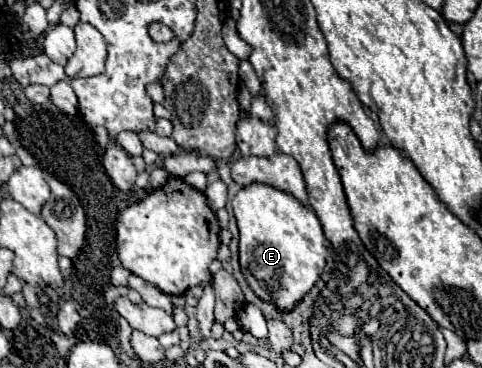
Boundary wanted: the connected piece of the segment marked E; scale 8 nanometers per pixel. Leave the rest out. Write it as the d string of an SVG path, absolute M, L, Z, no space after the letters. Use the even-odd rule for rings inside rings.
M252 183L240 189L232 199L232 211L240 231L240 267L248 287L256 293L256 297L272 303L276 309L292 311L294 305L298 305L304 299L304 295L316 285L326 267L328 241L322 233L322 225L316 213L308 207L302 207L302 203L292 195L262 183Z

